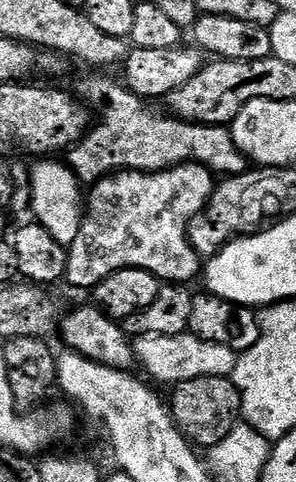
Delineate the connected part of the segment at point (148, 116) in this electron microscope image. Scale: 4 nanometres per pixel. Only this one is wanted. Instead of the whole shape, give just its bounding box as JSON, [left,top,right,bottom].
[66,78,249,184]

